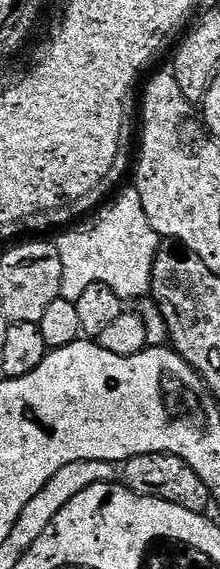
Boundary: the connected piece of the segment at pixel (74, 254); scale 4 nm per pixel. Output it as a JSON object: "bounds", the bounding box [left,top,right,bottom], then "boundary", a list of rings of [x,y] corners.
{"bounds":[54,187,162,303],"boundary":[[[135,187],[123,189],[121,188],[95,214],[96,221],[85,220],[83,223],[73,224],[61,232],[65,233],[60,238],[55,238],[54,244],[58,247],[58,255],[62,255],[60,295],[67,301],[76,302],[78,295],[82,295],[82,291],[86,291],[86,287],[90,287],[90,283],[106,283],[106,287],[110,287],[110,291],[114,291],[114,295],[118,295],[125,303],[149,296],[152,287],[154,259],[161,247],[162,238],[159,233],[154,231],[154,227],[150,227],[150,219],[146,219],[146,211],[142,208],[142,195],[138,195]]]}

